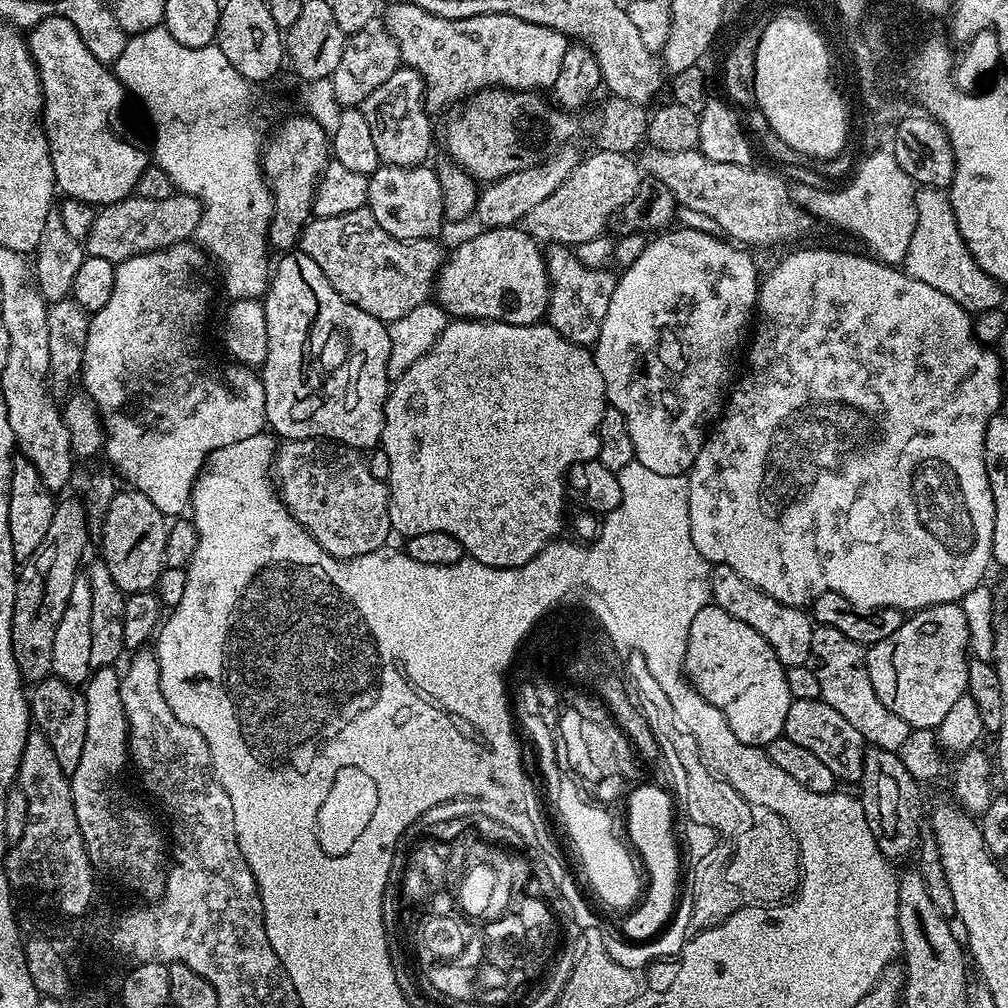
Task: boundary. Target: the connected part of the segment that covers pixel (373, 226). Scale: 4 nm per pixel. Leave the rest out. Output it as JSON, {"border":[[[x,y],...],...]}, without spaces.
{"border":[[[366,206],[330,218],[318,216],[309,220],[298,248],[318,262],[322,274],[346,302],[385,322],[410,314],[414,306],[429,303],[446,259],[445,249],[440,249],[436,242],[421,246],[386,234]]]}

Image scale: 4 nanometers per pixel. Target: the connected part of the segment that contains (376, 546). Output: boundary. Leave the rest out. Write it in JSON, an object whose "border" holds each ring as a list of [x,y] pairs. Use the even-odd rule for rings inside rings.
{"border":[[[289,440],[279,445],[274,461],[278,495],[296,519],[339,560],[353,560],[385,547],[393,535],[388,509],[388,485],[370,474],[367,459],[335,440]]]}

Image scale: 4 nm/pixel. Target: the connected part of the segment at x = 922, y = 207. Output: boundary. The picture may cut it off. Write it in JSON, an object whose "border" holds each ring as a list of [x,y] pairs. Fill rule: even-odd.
{"border":[[[921,187],[917,191],[914,238],[910,238],[910,250],[906,250],[902,268],[910,278],[934,286],[934,290],[946,294],[946,298],[954,298],[954,302],[969,314],[998,308],[1005,303],[1005,289],[974,262],[974,254],[970,254],[962,234],[958,234],[952,197],[945,189]]]}

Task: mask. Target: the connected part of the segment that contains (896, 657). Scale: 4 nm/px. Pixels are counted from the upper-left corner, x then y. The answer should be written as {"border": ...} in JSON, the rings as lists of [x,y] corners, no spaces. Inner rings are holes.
{"border":[[[959,603],[935,604],[913,612],[890,634],[890,638],[882,638],[882,642],[871,645],[867,649],[868,673],[870,682],[874,685],[874,694],[902,722],[914,728],[931,728],[936,730],[943,718],[953,708],[954,702],[966,695],[968,691],[968,639],[974,633],[973,625],[968,622],[968,616],[960,609]]]}

